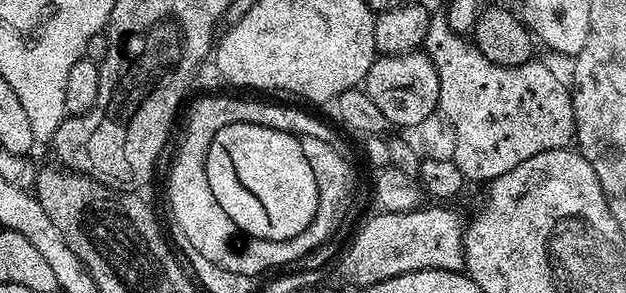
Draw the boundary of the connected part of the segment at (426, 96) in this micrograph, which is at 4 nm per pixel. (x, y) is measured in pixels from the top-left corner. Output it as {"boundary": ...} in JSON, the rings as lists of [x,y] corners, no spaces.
{"boundary":[[[424,50],[378,55],[365,75],[363,91],[369,95],[371,102],[375,102],[375,106],[379,106],[379,110],[383,110],[383,118],[402,130],[423,121],[423,118],[438,109],[439,74],[436,73],[432,58]]]}

